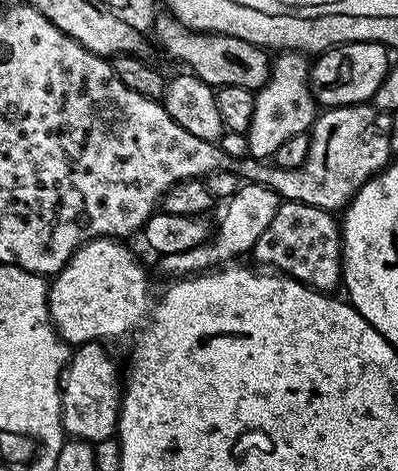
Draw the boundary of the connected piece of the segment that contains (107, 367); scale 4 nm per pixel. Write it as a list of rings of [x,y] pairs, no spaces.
[[[82,342],[70,353],[69,364],[65,368],[61,383],[61,423],[69,438],[81,438],[85,442],[106,442],[114,437],[121,419],[121,396],[123,374],[117,371],[117,362],[105,351],[106,343]]]

